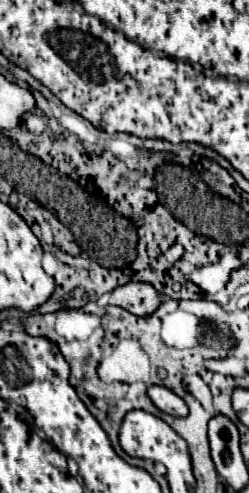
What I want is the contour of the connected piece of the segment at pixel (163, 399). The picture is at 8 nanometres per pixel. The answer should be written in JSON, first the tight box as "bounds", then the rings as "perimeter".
{"bounds":[147,385,187,417],"perimeter":[[[151,385],[147,389],[147,395],[149,395],[149,399],[153,401],[153,405],[159,411],[169,413],[169,415],[175,415],[175,417],[185,417],[187,415],[185,401],[177,393],[173,393],[171,389],[167,389],[163,385]]]}

